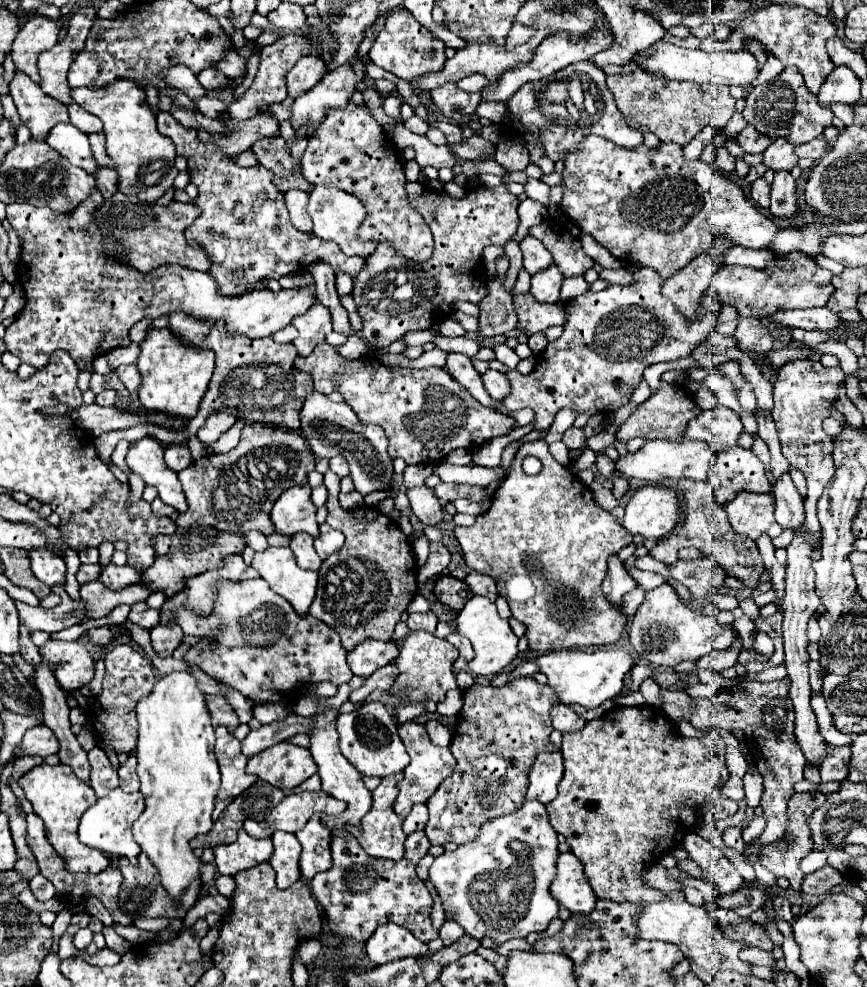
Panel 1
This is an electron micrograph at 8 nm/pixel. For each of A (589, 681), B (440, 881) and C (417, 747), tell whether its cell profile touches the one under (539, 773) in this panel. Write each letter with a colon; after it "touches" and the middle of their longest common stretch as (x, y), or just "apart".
A: apart
B: touches (536, 798)
C: apart

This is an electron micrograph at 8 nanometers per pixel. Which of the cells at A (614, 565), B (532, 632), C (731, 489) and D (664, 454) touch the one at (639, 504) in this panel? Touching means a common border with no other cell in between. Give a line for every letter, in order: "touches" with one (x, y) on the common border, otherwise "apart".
A: apart
B: touches (626, 530)
C: apart
D: touches (653, 484)

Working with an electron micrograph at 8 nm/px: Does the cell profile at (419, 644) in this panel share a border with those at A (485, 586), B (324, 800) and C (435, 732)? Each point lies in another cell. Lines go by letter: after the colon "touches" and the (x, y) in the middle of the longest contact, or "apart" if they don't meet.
A: apart
B: apart
C: apart

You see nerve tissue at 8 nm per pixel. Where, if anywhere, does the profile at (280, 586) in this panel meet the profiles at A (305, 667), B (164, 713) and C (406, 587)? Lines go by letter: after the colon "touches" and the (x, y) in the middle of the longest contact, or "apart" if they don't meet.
A: touches (282, 596)
B: apart
C: touches (315, 592)

